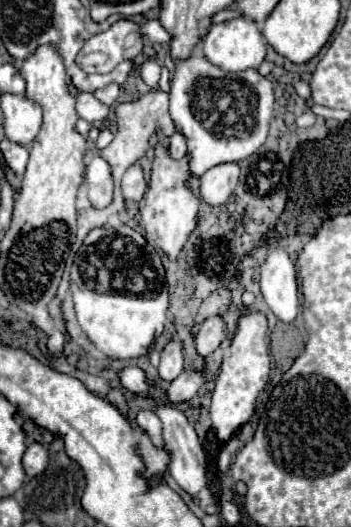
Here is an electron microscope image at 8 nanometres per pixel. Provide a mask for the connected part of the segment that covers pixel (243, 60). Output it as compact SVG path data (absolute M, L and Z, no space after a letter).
M237 17L237 19L225 21L225 23L211 25L209 33L203 39L203 53L213 65L217 65L223 71L237 73L237 71L245 71L249 67L257 69L261 65L261 61L265 59L265 39L253 19Z

